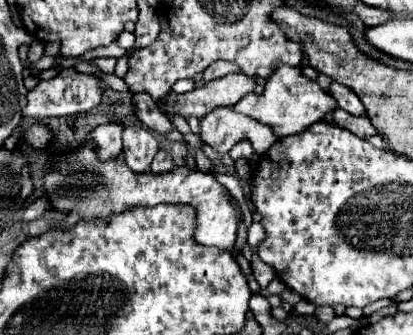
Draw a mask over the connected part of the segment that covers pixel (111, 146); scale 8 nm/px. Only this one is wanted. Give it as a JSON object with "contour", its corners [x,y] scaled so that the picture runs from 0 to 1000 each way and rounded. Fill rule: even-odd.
{"contour":[[[249,367],[249,373],[225,385],[220,403],[240,433],[240,469],[245,475],[264,475],[274,463],[288,463],[288,451],[298,445],[293,403],[298,403],[303,379],[308,373],[298,373],[298,367]]]}

